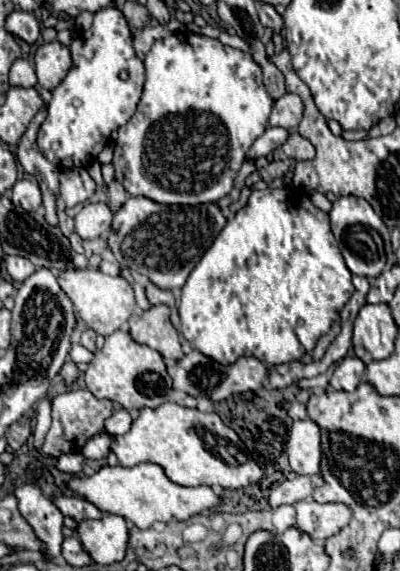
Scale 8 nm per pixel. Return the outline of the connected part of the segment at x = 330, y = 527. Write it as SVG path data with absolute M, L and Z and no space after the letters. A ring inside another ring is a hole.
M303 500L295 504L295 510L297 526L317 542L325 542L335 536L351 520L351 508L341 502L319 504L315 500Z

